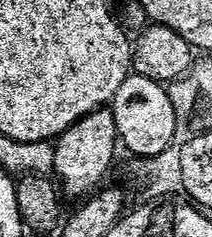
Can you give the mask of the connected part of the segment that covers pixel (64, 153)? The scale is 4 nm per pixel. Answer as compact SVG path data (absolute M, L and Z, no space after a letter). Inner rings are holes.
M103 108L93 110L88 116L84 116L72 128L68 128L56 139L55 166L53 173L60 183L63 195L71 194L78 200L93 195L99 189L114 162L114 153L120 150L120 139L116 128L116 116L113 109Z

